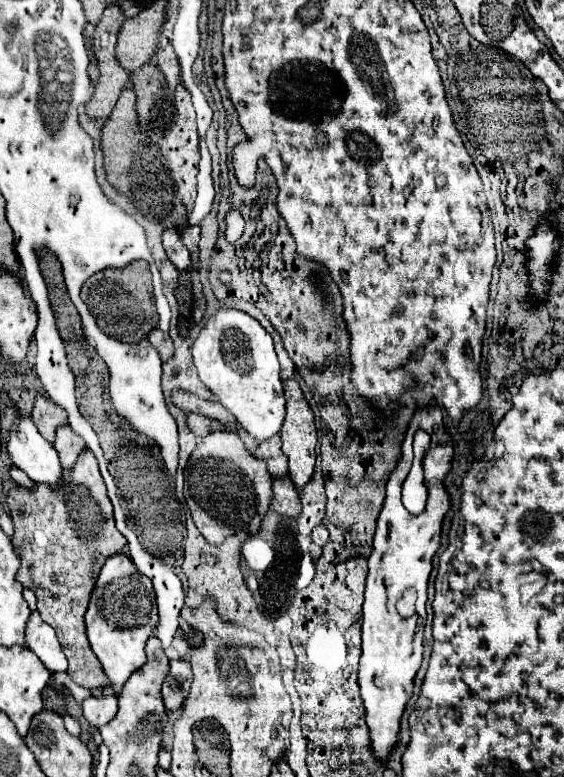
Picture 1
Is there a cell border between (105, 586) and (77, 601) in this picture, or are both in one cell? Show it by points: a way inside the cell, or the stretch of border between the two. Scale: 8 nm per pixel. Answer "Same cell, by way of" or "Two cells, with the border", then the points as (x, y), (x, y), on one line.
Two cells, with the border (95, 653), (87, 638), (84, 617), (103, 564), (111, 556), (125, 552)

